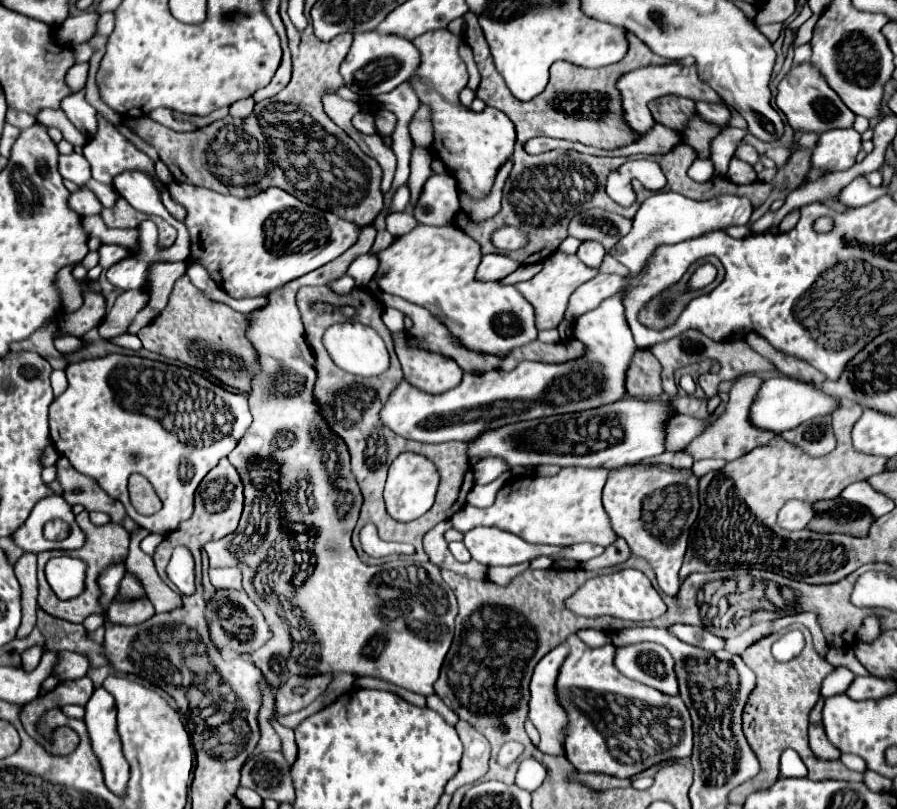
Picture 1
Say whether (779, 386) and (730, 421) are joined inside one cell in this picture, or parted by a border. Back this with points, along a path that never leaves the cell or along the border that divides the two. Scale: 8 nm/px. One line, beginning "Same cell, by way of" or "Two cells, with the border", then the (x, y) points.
Two cells, with the border (764, 378), (764, 384), (760, 387), (751, 408), (749, 408), (749, 420), (753, 423), (753, 426), (759, 427), (761, 430), (776, 432), (778, 435)

